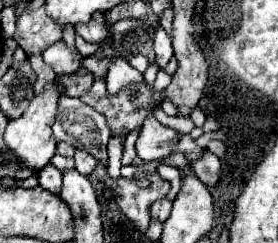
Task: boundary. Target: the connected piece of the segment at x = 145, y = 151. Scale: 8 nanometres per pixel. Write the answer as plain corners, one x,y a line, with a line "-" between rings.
149,115
141,127
137,139
137,155
143,161
157,161
173,151
183,151
187,159
195,159
201,155
201,147
195,145
193,139
181,137
175,129
163,127
153,115

